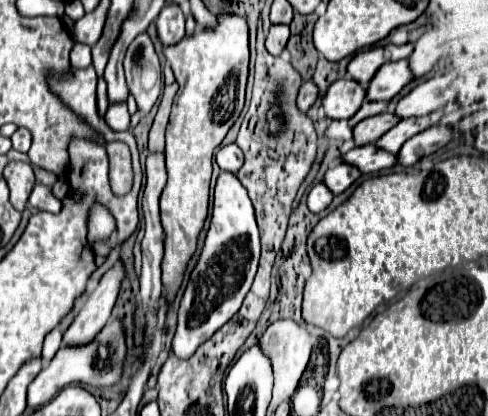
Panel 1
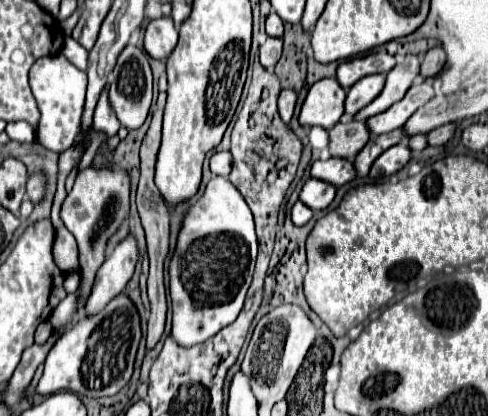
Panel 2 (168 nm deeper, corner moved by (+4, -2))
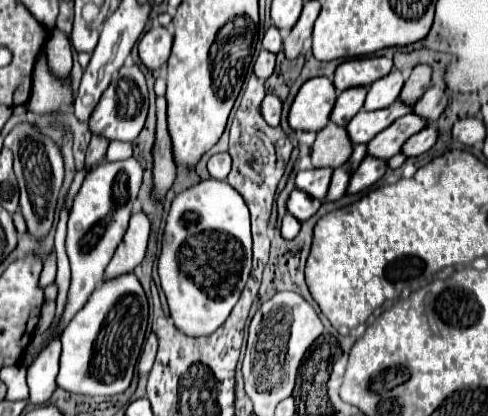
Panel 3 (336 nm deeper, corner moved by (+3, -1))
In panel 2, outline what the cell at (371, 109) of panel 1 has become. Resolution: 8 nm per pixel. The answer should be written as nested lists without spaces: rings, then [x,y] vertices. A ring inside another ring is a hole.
[[[405,56],[389,74],[387,74],[387,82],[383,86],[383,92],[371,102],[367,104],[363,110],[359,110],[355,114],[355,120],[367,120],[383,110],[387,110],[393,102],[401,100],[405,96],[405,92],[409,90],[409,86],[413,84],[413,80],[419,74],[419,64],[421,58],[419,56]]]

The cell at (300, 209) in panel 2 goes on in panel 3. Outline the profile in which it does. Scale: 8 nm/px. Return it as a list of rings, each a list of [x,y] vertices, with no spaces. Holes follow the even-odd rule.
[[[288,213],[288,215],[282,219],[282,237],[284,237],[284,239],[294,239],[294,237],[298,235],[298,231],[300,231],[300,225],[302,225],[302,223]]]

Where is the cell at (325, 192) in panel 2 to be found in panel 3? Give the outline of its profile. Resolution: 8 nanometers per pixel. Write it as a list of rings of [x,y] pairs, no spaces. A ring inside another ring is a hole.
[[[294,189],[288,199],[288,213],[292,213],[300,221],[306,221],[320,209],[320,205],[322,205],[320,199],[312,199],[310,195],[306,195],[306,191]]]

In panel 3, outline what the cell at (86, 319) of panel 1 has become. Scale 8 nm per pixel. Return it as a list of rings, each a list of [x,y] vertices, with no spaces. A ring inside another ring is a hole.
[[[136,213],[130,219],[128,231],[122,239],[122,243],[116,247],[116,253],[112,261],[108,263],[104,271],[104,279],[116,279],[120,275],[126,275],[134,271],[136,265],[142,263],[144,253],[146,253],[146,243],[148,243],[148,233],[150,233],[150,221],[144,213]]]

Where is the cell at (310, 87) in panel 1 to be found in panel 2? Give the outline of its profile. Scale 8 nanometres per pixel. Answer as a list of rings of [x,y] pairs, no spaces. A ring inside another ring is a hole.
[[[281,90],[279,92],[279,104],[277,104],[277,108],[279,108],[279,116],[281,116],[281,120],[285,120],[285,124],[293,116],[295,100],[297,100],[297,94],[293,90]]]

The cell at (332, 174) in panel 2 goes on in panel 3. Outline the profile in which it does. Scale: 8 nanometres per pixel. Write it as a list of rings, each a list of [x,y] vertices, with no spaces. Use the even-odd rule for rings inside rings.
[[[312,167],[312,169],[306,169],[306,171],[300,171],[296,175],[296,187],[306,191],[308,195],[324,201],[326,195],[328,195],[328,187],[330,187],[330,181],[332,181],[332,171],[330,167]]]

